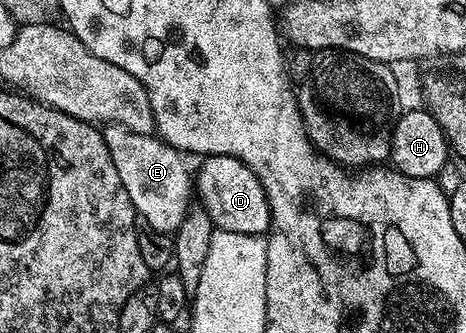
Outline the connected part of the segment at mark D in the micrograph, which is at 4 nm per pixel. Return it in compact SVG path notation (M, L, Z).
M210 155L201 163L204 164L194 171L194 195L199 206L206 209L213 228L230 233L267 236L272 214L262 181L258 181L258 177L254 177L242 161L229 155Z

